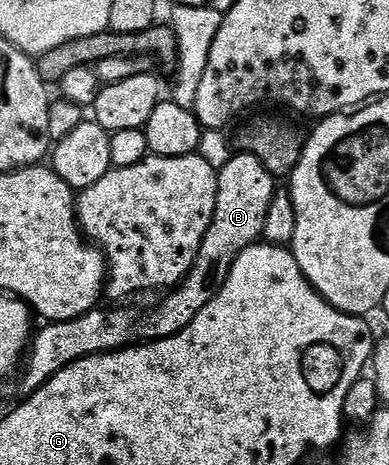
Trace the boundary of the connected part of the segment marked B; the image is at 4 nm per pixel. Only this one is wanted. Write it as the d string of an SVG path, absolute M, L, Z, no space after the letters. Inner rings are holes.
M234 153L230 163L217 172L217 199L213 223L185 281L180 286L170 289L162 297L166 298L150 314L145 314L142 318L133 310L121 310L125 308L94 308L75 320L42 325L42 330L40 327L34 333L23 362L24 393L34 394L40 386L47 384L47 380L51 380L51 376L89 354L108 354L110 350L119 350L130 344L170 338L183 332L183 328L187 328L187 324L191 324L191 320L195 320L195 316L199 316L199 312L203 312L203 308L207 308L207 304L215 300L237 257L264 235L267 208L271 208L271 200L275 193L273 178L269 174L272 174L270 167L254 154Z

